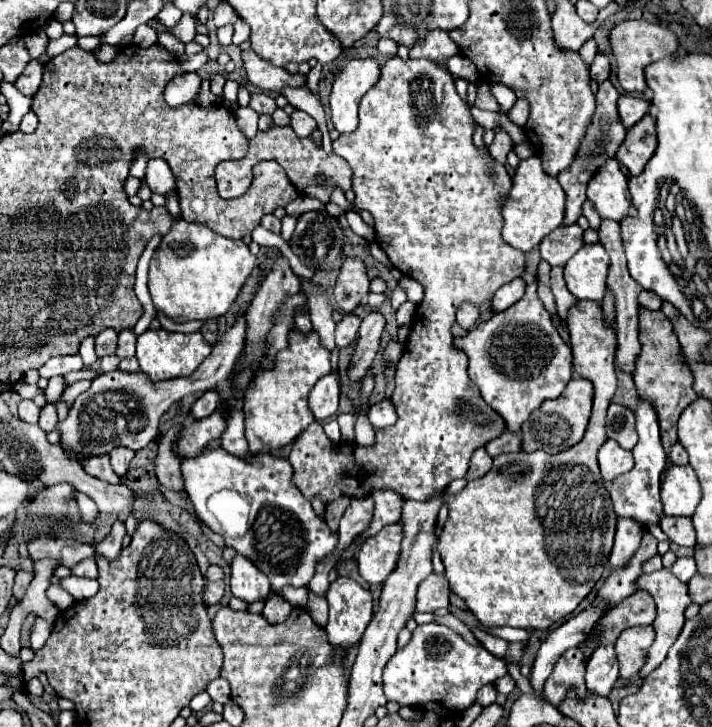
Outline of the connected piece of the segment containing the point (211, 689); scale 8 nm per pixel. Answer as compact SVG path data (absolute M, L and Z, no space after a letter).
M216 679L206 689L214 701L220 701L222 705L230 701L230 685L224 679Z

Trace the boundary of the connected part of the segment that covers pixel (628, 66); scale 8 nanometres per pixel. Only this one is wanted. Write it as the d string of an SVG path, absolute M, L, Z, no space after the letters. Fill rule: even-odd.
M642 19L640 21L622 21L622 23L614 25L614 29L610 31L610 49L612 49L612 55L616 57L620 87L628 93L642 93L646 89L644 67L676 53L678 39L670 29L660 27L656 23L648 23Z

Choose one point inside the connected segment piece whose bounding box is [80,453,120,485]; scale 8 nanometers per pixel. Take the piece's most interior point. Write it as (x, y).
(98, 465)

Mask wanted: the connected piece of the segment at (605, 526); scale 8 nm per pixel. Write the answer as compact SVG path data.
M578 301L570 313L568 313L568 331L570 331L570 343L572 343L572 355L574 355L574 371L588 379L594 385L594 403L592 403L592 415L590 415L590 423L588 423L588 431L582 439L582 443L570 447L564 453L558 455L546 455L544 451L536 451L536 453L502 453L498 457L494 457L494 465L492 469L482 477L482 479L474 479L468 481L466 487L456 493L454 497L448 499L450 505L450 513L448 519L442 527L442 533L438 537L438 553L442 557L442 563L446 567L446 577L450 583L450 589L464 599L464 603L468 605L468 609L476 615L476 619L484 625L484 627L498 627L498 625L508 625L508 627L522 627L522 629L548 629L552 623L564 619L566 615L570 615L578 603L594 589L596 581L604 575L606 571L606 563L608 563L608 555L612 551L612 543L614 543L614 533L616 533L616 521L618 517L612 511L612 501L608 495L608 489L604 487L604 481L600 477L600 469L598 469L598 459L596 453L600 449L600 445L608 439L604 433L604 423L606 423L606 409L616 393L616 363L614 363L614 353L616 353L616 329L614 325L608 325L604 315L602 315L602 305L594 303L594 301Z

